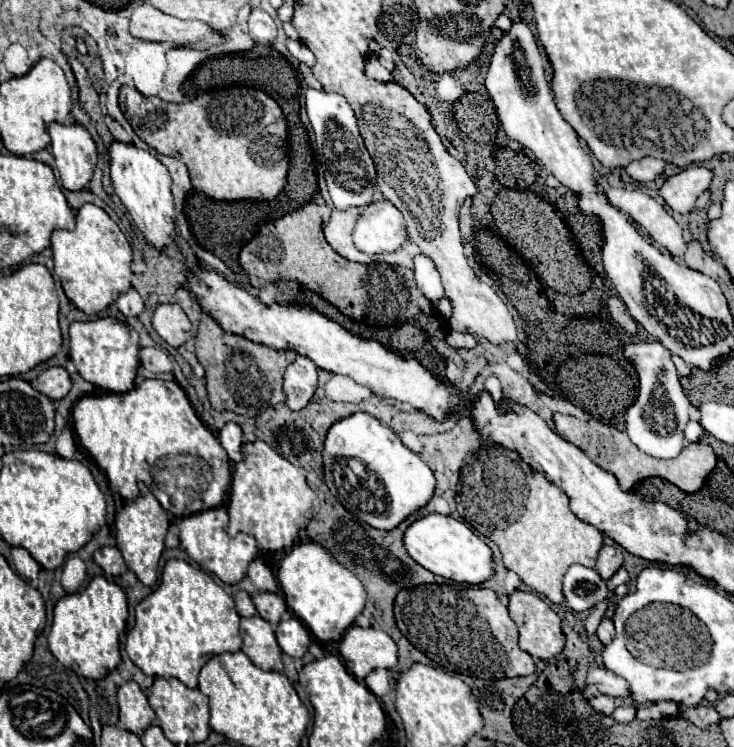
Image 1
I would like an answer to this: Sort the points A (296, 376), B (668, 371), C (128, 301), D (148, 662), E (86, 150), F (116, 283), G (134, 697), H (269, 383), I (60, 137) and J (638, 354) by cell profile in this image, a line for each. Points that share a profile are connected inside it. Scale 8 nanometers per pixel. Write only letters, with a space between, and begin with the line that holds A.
A
B J
C
D
E I
F
G
H

